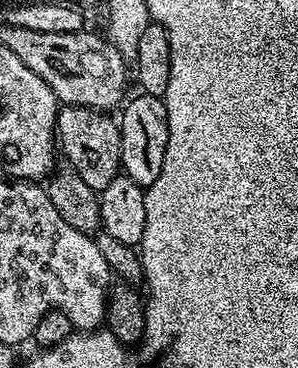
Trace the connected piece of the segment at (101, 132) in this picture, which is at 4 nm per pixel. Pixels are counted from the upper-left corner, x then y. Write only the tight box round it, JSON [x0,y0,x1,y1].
[56,106,121,193]

